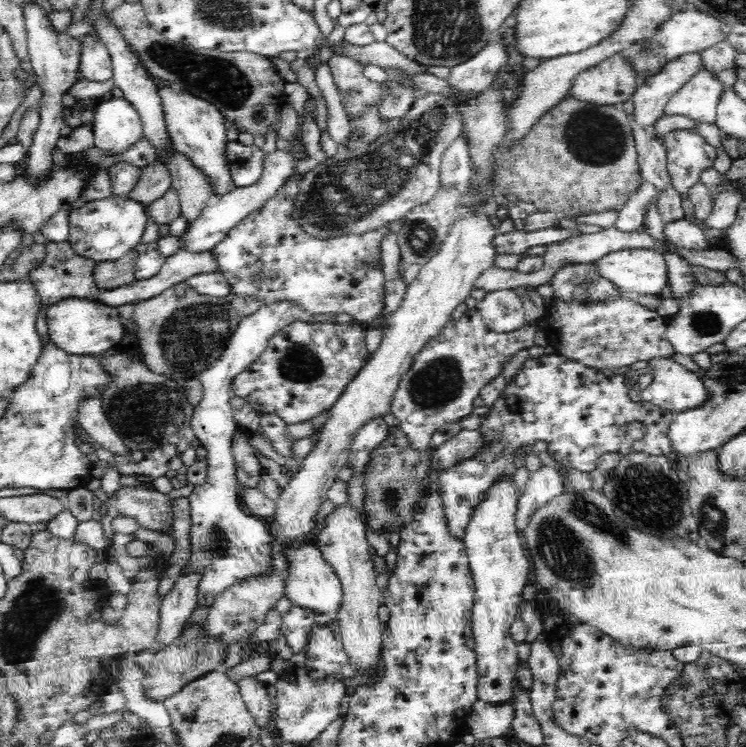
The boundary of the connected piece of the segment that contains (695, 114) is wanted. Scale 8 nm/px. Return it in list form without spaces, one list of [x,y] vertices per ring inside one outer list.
[[[703,68],[674,93],[664,108],[664,114],[680,115],[696,124],[712,124],[717,117],[718,100],[723,89],[724,84],[714,77],[712,71]]]

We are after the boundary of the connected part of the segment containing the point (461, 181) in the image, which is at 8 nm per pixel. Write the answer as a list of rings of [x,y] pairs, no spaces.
[[[465,132],[453,141],[453,144],[443,152],[439,170],[441,186],[458,186],[466,188],[471,176],[471,160],[469,155],[468,137]]]

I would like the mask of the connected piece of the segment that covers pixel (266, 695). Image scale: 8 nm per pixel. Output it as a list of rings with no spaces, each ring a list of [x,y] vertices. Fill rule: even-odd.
[[[252,676],[240,677],[238,685],[242,698],[245,700],[249,712],[255,717],[257,725],[268,726],[270,720],[274,719],[274,712],[270,711],[274,699],[266,687]]]

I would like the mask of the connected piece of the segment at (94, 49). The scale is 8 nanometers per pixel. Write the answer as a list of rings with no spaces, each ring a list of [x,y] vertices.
[[[90,33],[81,38],[79,72],[86,80],[104,82],[113,78],[111,56],[107,48]]]

